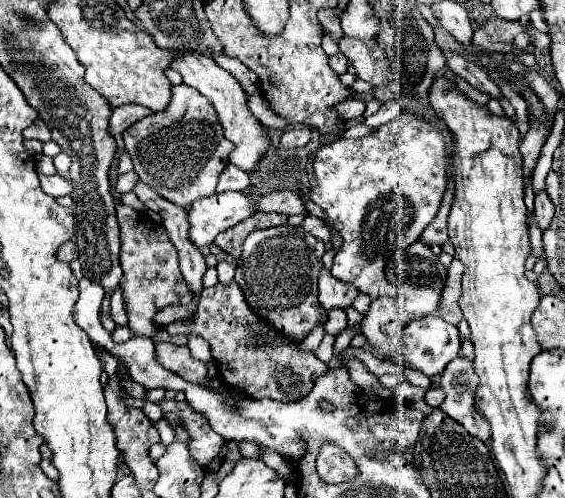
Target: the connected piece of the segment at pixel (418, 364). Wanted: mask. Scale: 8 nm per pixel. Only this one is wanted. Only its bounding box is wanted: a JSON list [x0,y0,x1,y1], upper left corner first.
[395,315,461,377]

